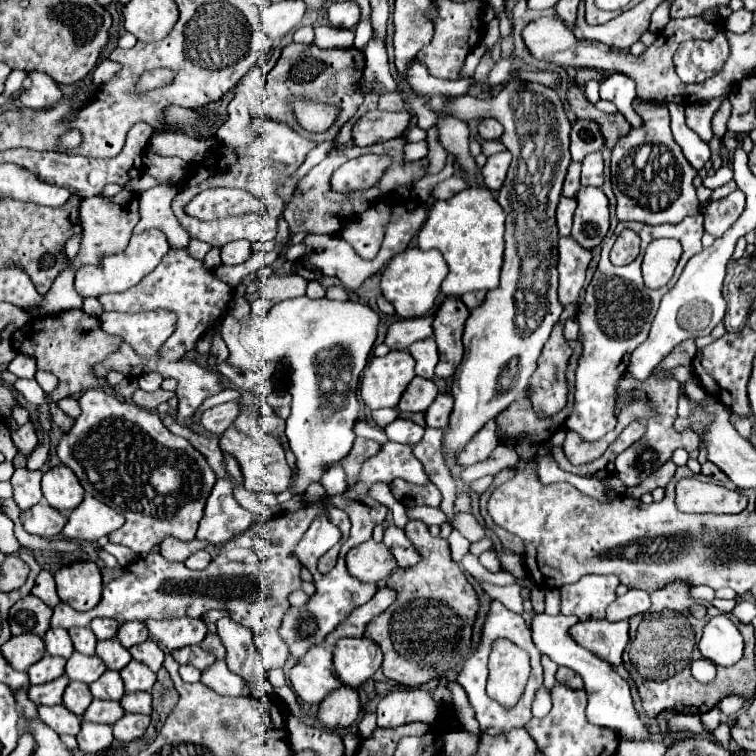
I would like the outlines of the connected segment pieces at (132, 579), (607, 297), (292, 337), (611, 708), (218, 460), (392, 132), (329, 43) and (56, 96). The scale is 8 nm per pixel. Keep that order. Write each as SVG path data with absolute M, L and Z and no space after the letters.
M312 501L312 503L306 503L300 511L286 515L284 517L286 525L282 525L280 521L274 521L272 525L262 525L268 531L268 543L262 541L260 559L256 567L232 569L232 559L226 559L226 545L220 547L218 557L202 571L192 571L184 563L172 563L164 559L158 551L152 551L144 557L138 557L138 561L134 561L132 565L124 567L122 575L112 579L104 587L102 599L94 609L86 613L78 613L70 605L60 603L54 607L50 625L64 627L64 629L70 629L74 625L88 627L94 617L112 617L118 623L168 619L168 617L184 617L184 615L202 617L210 609L224 609L230 613L232 621L252 631L258 653L262 655L262 663L268 669L278 667L288 657L286 641L282 641L278 633L282 625L282 617L290 609L288 595L302 587L300 562L292 557L292 547L302 537L302 533L310 527L310 521L314 521L316 515L320 515L322 509L324 509L324 515L328 515L328 519L341 531L342 539L346 539L350 531L348 515L334 505L322 505L320 501Z
M612 241L602 247L598 269L586 289L584 301L580 303L576 315L582 335L582 355L578 359L578 369L576 369L574 407L570 417L566 419L566 427L578 433L584 441L596 441L614 429L616 387L626 371L626 355L630 355L642 341L646 341L658 303L662 295L668 291L668 285L658 291L648 291L644 287L640 273L642 251L634 263L616 267L608 259L610 247Z
M296 297L276 303L264 317L248 319L240 343L262 361L284 361L292 369L290 395L292 411L286 419L286 437L296 455L294 483L308 487L322 483L322 475L348 457L354 445L354 423L358 419L356 387L368 363L376 339L378 315L356 301L332 301Z
M546 613L534 615L534 619L532 619L532 641L540 649L540 653L546 653L556 665L564 665L568 669L574 669L584 679L584 689L588 693L586 717L588 717L590 723L594 723L598 727L614 729L614 733L618 733L620 739L624 739L624 741L638 741L638 743L648 741L648 737L652 733L650 733L648 725L642 721L642 717L638 715L638 711L634 707L628 681L624 681L612 669L610 663L606 663L600 657L592 655L584 647L576 645L576 641L568 635L568 629L574 623L578 623L578 617L574 617L574 615L556 615L556 617L550 617Z
M172 425L170 431L180 435L180 437L184 437L186 441L190 441L208 459L208 463L214 465L214 473L218 477L222 477L226 473L224 471L224 463L222 463L222 451L220 451L218 439L212 439L212 437L206 437L206 435L198 435L192 429L186 429L186 427L180 427L180 425Z
M378 109L368 111L356 121L356 125L352 129L354 145L366 147L366 145L402 137L406 133L410 121L412 121L412 113L408 113L408 111L396 111L396 113L378 111Z
M332 25L316 27L314 45L322 47L322 49L352 47L352 43L354 43L354 31L352 29L334 29Z
M28 73L32 80L30 89L22 89L18 93L18 107L28 107L28 109L44 109L52 107L60 101L60 87L56 81L52 81L44 73Z

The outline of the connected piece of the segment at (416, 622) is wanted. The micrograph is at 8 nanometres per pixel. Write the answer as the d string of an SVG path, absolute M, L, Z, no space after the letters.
M410 521L406 535L422 553L422 561L412 569L398 569L388 579L388 587L398 591L398 599L366 625L364 637L380 645L384 653L382 671L388 679L406 687L420 687L438 677L440 671L454 671L462 661L462 653L470 651L478 595L464 571L450 559L446 539L432 537L422 521Z

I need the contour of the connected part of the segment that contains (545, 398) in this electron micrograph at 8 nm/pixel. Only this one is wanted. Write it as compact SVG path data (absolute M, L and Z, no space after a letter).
M558 321L552 329L548 343L544 345L538 369L528 385L528 399L534 405L536 415L550 417L566 405L566 365L572 357L572 347L564 339L564 323Z

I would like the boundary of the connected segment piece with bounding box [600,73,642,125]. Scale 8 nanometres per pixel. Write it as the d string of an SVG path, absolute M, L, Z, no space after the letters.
M610 73L600 83L600 99L614 103L618 107L618 111L622 115L626 115L630 125L640 125L642 123L640 117L632 109L632 101L636 99L636 89L634 89L634 81L630 81L630 77Z

